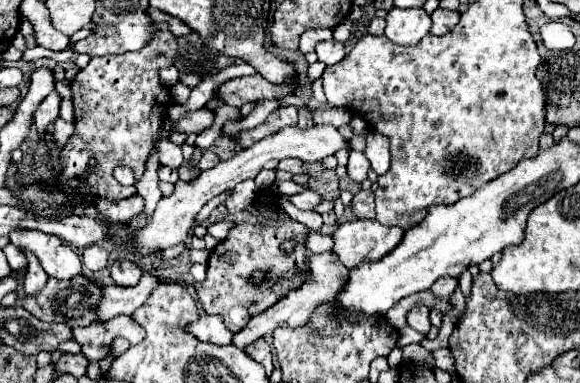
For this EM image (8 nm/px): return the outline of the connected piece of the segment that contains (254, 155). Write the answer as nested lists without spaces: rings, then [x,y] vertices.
[[[287,126],[259,142],[255,142],[251,148],[245,148],[241,152],[237,152],[233,158],[219,162],[215,168],[201,172],[191,184],[179,180],[175,184],[175,192],[171,196],[163,196],[149,220],[147,226],[139,228],[125,244],[125,248],[133,254],[133,258],[147,258],[153,256],[165,248],[171,248],[175,244],[181,244],[187,240],[191,226],[195,224],[195,218],[199,214],[199,210],[217,194],[221,194],[223,190],[229,190],[233,186],[237,186],[241,180],[249,180],[255,178],[263,168],[277,168],[279,160],[293,156],[303,160],[305,164],[309,162],[321,162],[327,156],[333,156],[335,152],[349,148],[351,150],[351,140],[347,140],[335,126],[313,126],[313,128],[305,128],[301,130],[299,126]]]

